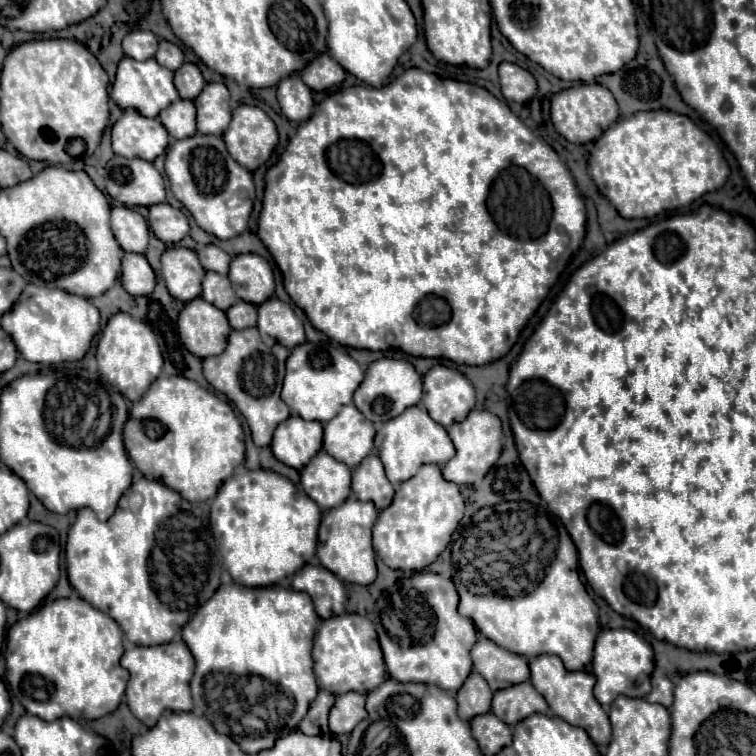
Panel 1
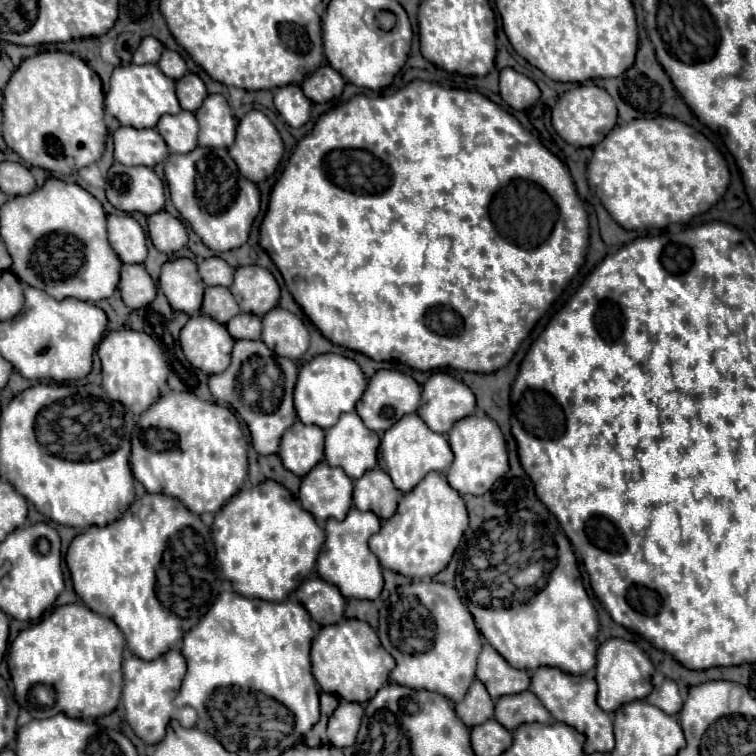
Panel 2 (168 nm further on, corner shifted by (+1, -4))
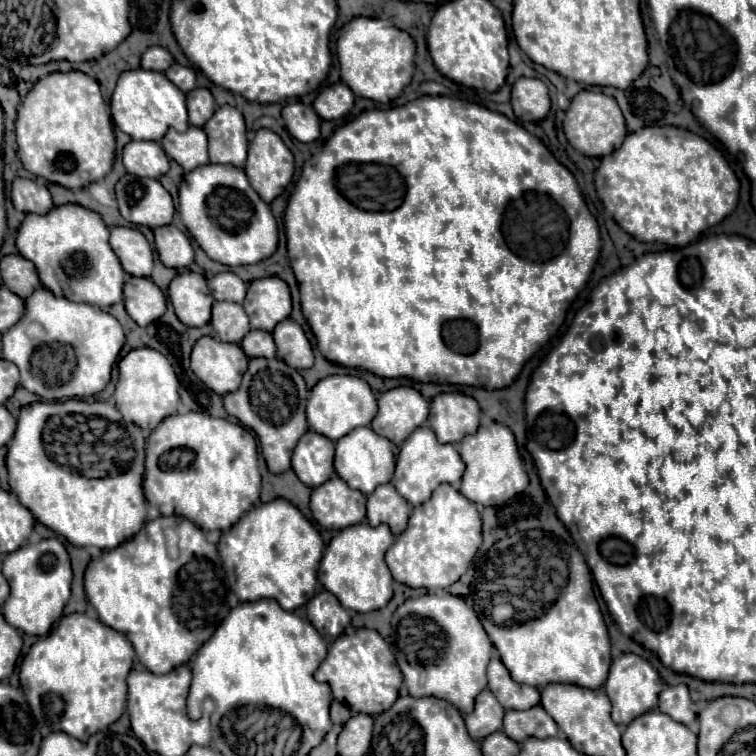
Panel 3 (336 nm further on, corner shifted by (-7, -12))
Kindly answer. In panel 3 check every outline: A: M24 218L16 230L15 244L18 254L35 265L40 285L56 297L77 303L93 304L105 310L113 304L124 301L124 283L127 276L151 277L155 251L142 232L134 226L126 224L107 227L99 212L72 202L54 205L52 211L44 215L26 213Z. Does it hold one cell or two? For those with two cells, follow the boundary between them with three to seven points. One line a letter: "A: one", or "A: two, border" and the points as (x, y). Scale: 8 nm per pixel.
A: two, border (110, 227), (108, 244), (127, 275)

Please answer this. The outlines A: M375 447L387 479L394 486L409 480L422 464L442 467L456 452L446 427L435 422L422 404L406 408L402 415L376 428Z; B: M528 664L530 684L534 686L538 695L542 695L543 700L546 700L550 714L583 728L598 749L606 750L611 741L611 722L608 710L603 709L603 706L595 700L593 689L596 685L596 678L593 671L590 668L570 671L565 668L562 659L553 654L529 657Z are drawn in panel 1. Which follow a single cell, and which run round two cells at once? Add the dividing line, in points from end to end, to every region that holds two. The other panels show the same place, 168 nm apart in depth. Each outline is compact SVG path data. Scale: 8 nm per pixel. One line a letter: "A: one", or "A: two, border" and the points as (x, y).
A: one
B: one

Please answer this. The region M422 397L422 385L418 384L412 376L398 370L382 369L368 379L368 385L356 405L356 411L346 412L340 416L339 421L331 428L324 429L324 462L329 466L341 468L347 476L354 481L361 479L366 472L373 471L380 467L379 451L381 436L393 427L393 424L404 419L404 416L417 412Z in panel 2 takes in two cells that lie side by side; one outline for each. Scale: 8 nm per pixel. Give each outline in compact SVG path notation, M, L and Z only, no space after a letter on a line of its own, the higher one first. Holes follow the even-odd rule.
M382 369L368 379L368 385L356 405L356 413L367 428L382 436L393 427L393 424L404 419L404 416L417 412L422 397L422 385L412 376L398 370Z
M356 411L346 412L333 427L324 429L324 432L324 462L329 466L341 468L354 481L380 467L378 448L382 442L381 436L367 428Z

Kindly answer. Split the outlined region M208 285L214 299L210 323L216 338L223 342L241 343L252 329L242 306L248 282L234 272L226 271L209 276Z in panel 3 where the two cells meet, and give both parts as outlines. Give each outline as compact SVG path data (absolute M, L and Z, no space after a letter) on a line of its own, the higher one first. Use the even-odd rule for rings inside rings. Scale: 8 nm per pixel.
M231 271L209 276L208 285L214 301L243 303L248 290L248 282L244 282Z
M214 301L210 323L216 338L223 342L241 343L252 329L242 303L231 301Z

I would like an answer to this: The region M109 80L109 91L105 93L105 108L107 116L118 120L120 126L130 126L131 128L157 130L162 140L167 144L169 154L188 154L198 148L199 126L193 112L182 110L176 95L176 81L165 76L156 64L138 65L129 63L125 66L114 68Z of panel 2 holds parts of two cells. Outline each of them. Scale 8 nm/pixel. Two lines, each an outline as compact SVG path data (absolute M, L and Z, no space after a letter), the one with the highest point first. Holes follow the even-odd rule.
M129 63L114 68L109 80L109 91L105 93L107 116L118 120L120 126L138 129L156 129L162 116L182 111L176 95L176 81L165 76L156 64L138 65Z
M182 110L162 116L156 127L158 135L167 144L169 154L188 154L198 148L199 126L193 112Z

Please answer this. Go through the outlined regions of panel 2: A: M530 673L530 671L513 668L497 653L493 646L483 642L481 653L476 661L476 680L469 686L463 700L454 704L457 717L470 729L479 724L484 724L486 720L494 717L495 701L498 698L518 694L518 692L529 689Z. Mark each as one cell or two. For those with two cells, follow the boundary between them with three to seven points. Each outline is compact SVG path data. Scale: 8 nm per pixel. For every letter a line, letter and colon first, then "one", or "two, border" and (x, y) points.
A: two, border (476, 679), (483, 684), (494, 701)

